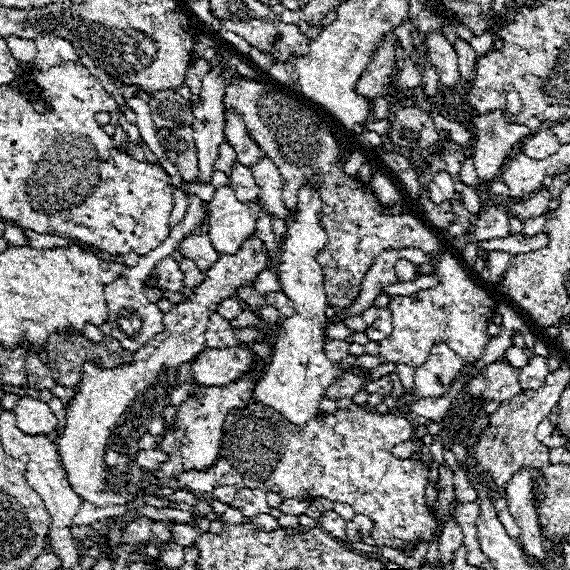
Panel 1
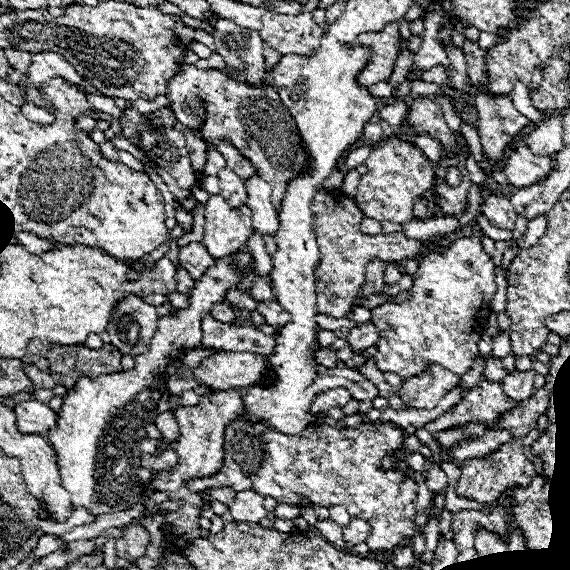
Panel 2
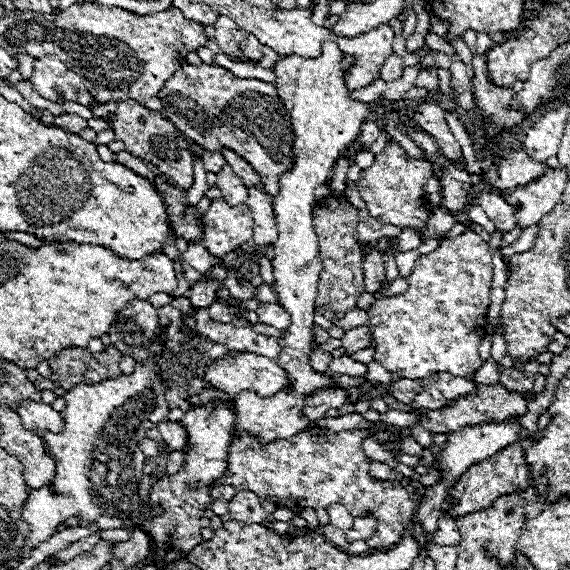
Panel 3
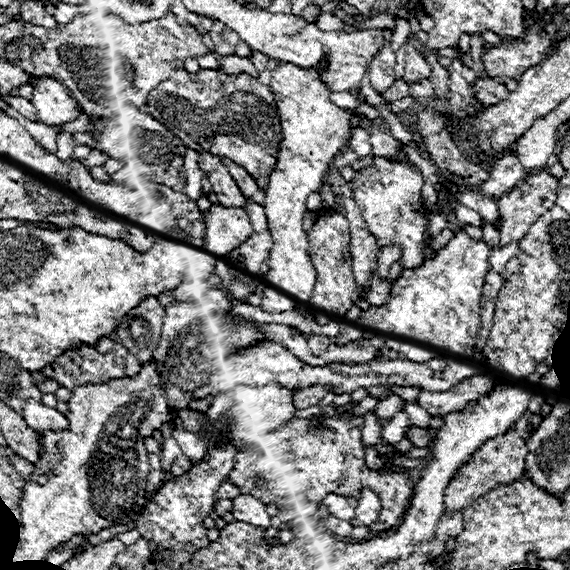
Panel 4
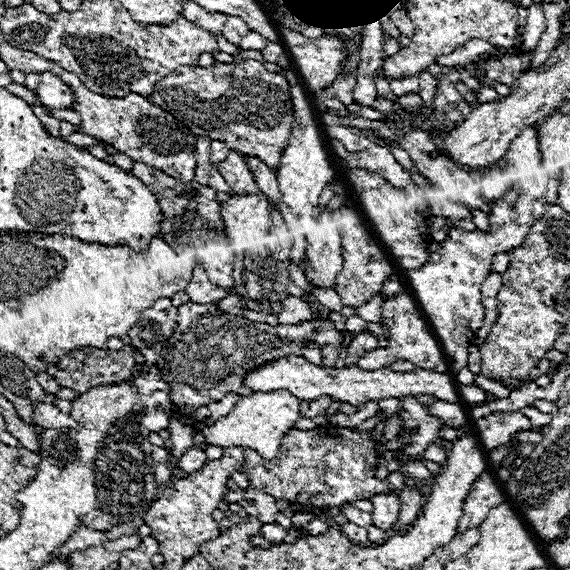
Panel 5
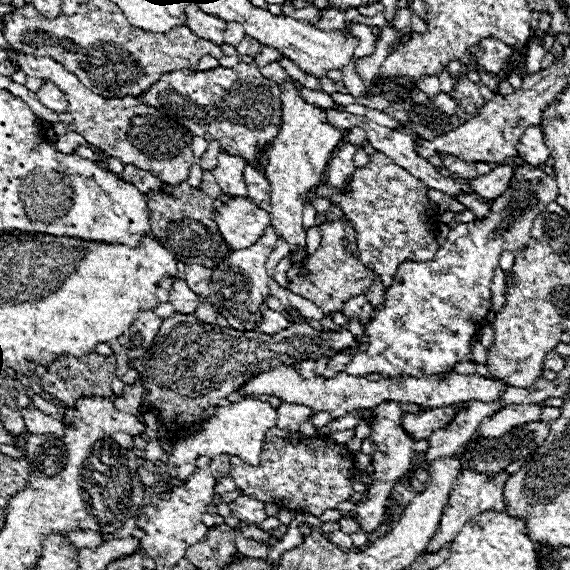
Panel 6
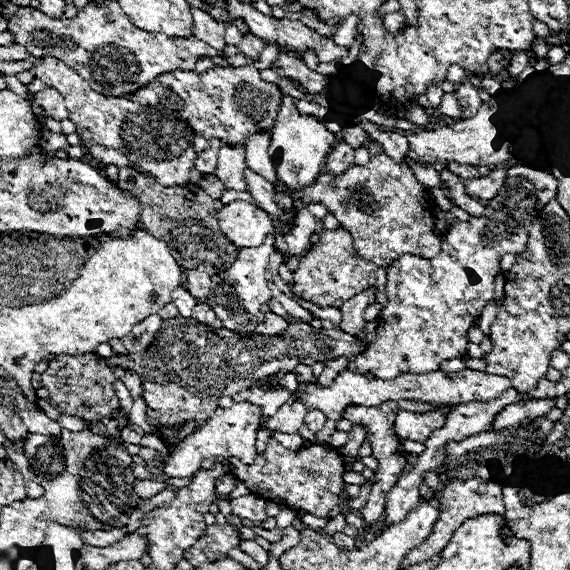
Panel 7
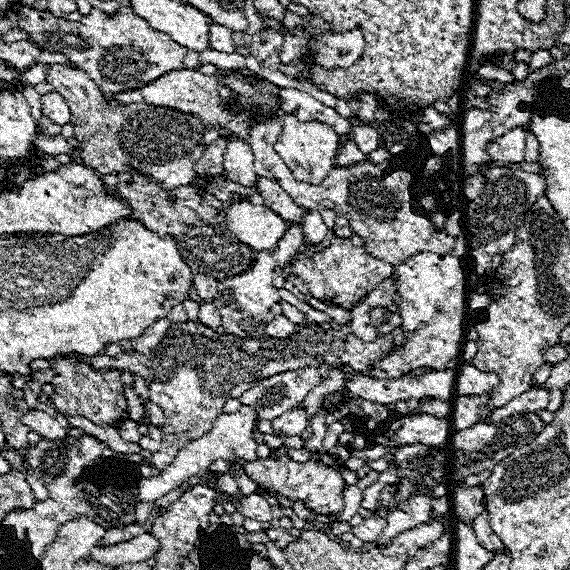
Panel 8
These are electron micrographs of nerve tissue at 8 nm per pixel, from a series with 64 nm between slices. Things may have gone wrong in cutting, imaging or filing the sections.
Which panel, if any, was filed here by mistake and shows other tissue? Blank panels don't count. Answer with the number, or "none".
none

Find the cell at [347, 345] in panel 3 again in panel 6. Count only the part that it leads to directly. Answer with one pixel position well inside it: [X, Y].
[336, 365]

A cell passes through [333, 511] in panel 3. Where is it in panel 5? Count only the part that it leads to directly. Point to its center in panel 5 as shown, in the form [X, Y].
[364, 519]

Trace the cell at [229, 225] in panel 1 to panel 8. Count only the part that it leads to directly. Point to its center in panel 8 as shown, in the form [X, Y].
[260, 228]

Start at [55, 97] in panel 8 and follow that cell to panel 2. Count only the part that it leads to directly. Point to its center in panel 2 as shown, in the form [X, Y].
[44, 66]

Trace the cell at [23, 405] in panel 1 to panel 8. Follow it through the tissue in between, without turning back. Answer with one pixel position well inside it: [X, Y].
[45, 425]

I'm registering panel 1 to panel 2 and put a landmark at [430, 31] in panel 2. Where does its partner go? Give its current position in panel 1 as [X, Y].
[421, 40]

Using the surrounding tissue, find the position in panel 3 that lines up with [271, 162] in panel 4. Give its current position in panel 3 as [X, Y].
[277, 157]

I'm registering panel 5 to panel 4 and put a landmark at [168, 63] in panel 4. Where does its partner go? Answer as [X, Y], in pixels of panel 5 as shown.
[175, 56]

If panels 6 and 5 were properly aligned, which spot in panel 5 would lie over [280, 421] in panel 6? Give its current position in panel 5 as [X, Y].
[295, 414]

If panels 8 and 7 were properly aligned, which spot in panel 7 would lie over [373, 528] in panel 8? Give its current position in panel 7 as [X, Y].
[365, 527]

